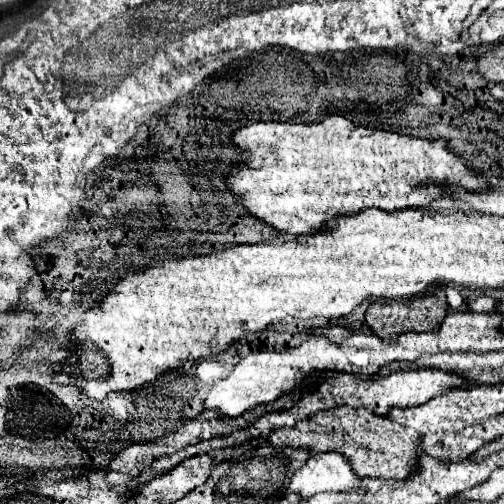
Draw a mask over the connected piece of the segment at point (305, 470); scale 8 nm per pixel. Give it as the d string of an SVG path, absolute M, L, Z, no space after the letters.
M324 452L312 454L306 464L292 474L284 494L308 498L320 492L352 492L358 488L358 476L352 474L346 458L336 452Z

